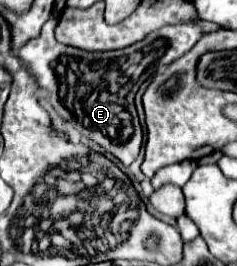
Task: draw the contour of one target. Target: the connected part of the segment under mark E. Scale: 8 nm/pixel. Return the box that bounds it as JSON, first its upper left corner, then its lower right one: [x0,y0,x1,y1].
[18,17,220,165]

